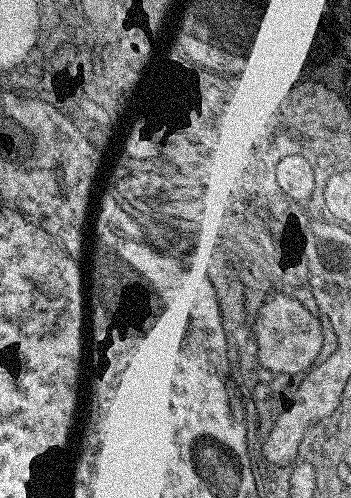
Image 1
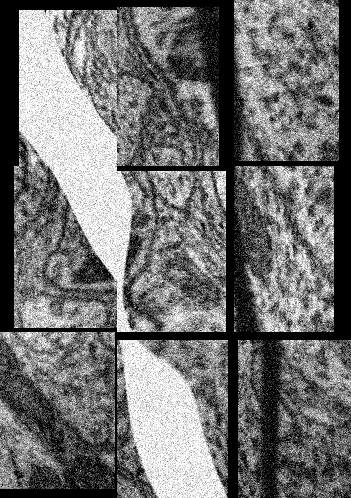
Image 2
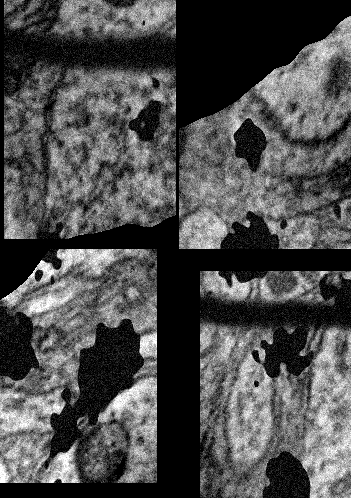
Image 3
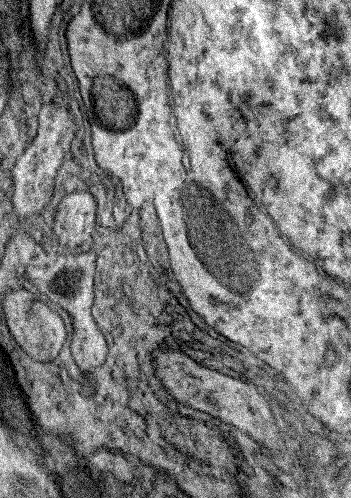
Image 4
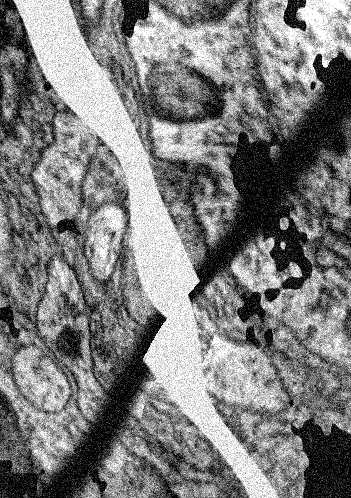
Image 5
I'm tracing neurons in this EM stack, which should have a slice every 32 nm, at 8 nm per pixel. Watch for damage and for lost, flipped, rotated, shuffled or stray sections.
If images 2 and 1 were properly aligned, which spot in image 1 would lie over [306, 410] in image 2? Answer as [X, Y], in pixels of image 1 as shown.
[103, 118]

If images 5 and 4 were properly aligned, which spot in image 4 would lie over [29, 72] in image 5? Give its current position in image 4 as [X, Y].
[23, 60]

